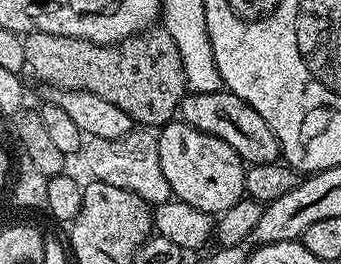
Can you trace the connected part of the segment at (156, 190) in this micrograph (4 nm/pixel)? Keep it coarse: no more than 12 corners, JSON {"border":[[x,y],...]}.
{"border":[[134,128],[83,146],[92,181],[154,207],[173,198],[157,134]]}

